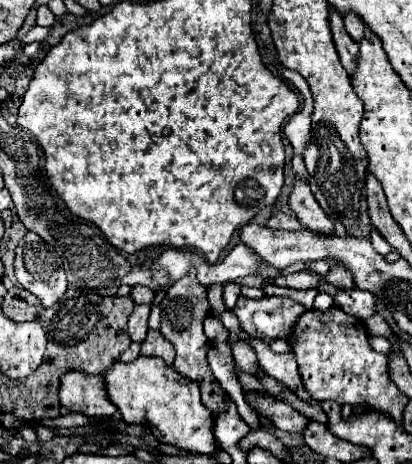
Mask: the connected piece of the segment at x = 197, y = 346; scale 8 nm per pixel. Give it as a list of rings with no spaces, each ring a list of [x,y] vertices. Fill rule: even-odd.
[[[190,268],[186,276],[182,276],[180,280],[176,280],[170,290],[166,292],[164,300],[162,300],[162,336],[176,348],[176,360],[174,360],[174,370],[182,376],[188,376],[192,380],[196,380],[200,384],[200,392],[202,392],[202,404],[212,412],[212,416],[222,414],[228,410],[228,394],[222,390],[222,386],[218,384],[218,380],[214,378],[210,366],[208,366],[208,350],[210,350],[210,342],[204,334],[204,320],[210,312],[208,306],[208,298],[206,298],[206,286],[202,286],[196,280],[196,270]]]

